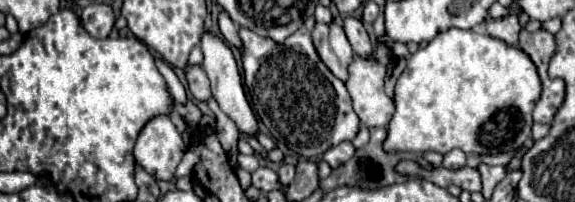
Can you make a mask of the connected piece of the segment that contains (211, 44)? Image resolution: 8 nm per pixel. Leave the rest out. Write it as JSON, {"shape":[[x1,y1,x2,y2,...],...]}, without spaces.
{"shape":[[205,33,201,37,201,49,203,49,203,65,201,69,207,73,209,81,211,81,211,93,213,93,213,99,219,103,221,111,235,121,235,125,239,127,241,133,245,135,251,135,251,137,257,137,259,129,257,129,257,119,247,103,247,97,245,97,245,91,243,91,243,83,241,83,241,75,239,75,239,69,237,69,237,63,235,63,235,57,231,53,231,49,219,39,215,37,213,33]]}

